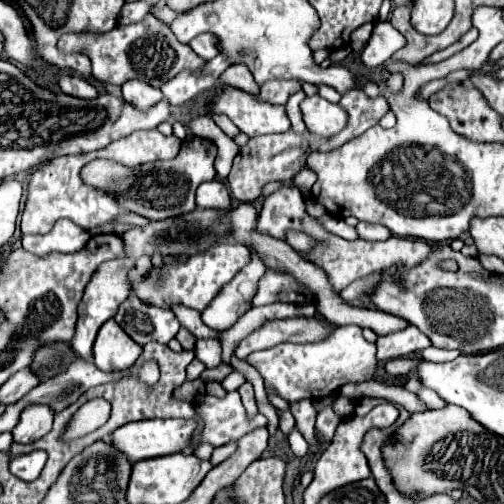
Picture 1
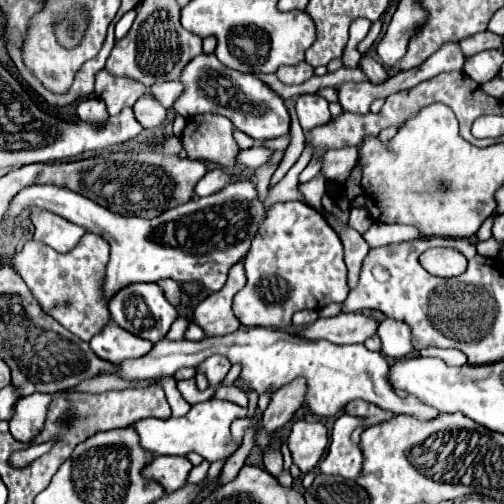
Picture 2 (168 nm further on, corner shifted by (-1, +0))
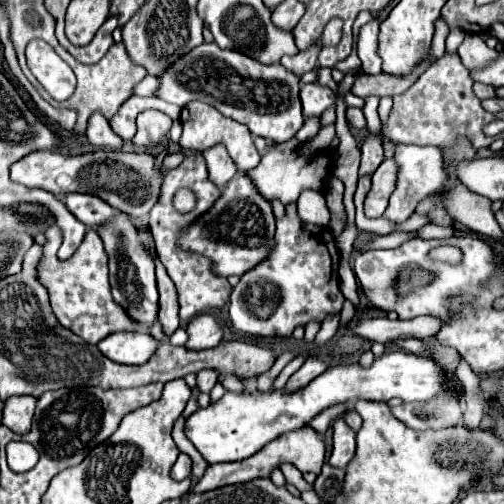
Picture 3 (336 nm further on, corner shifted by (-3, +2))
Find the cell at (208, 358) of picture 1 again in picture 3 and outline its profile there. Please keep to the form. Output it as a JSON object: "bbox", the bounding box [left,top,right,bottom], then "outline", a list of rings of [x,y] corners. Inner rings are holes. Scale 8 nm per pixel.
{"bbox":[197,369,219,393],"outline":[[[203,369],[197,373],[197,387],[201,389],[201,393],[209,393],[217,381],[219,373],[215,369]]]}

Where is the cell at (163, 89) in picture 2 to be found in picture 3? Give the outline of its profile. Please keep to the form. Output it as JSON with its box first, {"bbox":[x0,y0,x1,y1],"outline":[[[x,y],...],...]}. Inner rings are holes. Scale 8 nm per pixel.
{"bbox":[135,75,159,95],"outline":[[[147,75],[147,77],[137,85],[135,95],[155,95],[157,89],[159,89],[159,81],[157,81],[157,77],[149,77],[149,75]]]}

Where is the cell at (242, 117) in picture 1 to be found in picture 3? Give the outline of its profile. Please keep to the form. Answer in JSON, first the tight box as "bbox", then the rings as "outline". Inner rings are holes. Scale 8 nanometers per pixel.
{"bbox":[157,43,303,143],"outline":[[[203,43],[177,59],[163,75],[157,97],[167,103],[185,107],[191,101],[201,101],[225,117],[231,117],[249,127],[253,135],[269,141],[285,143],[303,127],[303,113],[299,101],[299,79],[281,65],[261,65],[243,53],[221,49],[215,43]]]}

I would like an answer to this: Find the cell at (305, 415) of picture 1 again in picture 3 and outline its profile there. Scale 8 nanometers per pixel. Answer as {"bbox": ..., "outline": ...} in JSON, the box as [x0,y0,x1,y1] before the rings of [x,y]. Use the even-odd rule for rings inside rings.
{"bbox":[189,427,325,493],"outline":[[[301,427],[295,431],[289,431],[277,439],[273,439],[271,443],[267,443],[261,451],[257,451],[255,455],[241,459],[241,461],[233,461],[233,463],[217,463],[217,465],[209,465],[205,475],[197,481],[197,485],[193,485],[189,489],[189,493],[207,493],[211,489],[217,487],[225,487],[225,485],[233,485],[233,483],[245,483],[257,477],[269,477],[269,473],[279,467],[281,461],[289,461],[293,463],[301,473],[313,471],[313,473],[321,473],[321,465],[323,465],[323,455],[325,455],[325,447],[323,447],[323,435],[317,433],[313,427]]]}

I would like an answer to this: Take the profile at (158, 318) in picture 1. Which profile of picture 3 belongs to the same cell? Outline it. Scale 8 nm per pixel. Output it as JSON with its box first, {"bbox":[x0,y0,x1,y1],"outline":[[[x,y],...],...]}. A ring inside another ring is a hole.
{"bbox":[95,215,159,329],"outline":[[[121,215],[121,221],[113,221],[113,225],[105,225],[105,229],[95,229],[103,243],[105,251],[109,255],[109,277],[111,277],[111,289],[113,299],[117,305],[121,305],[133,323],[139,325],[139,329],[149,329],[157,317],[159,317],[159,291],[155,283],[155,263],[145,257],[145,249],[137,245],[137,229],[133,229],[133,221],[125,215]]]}

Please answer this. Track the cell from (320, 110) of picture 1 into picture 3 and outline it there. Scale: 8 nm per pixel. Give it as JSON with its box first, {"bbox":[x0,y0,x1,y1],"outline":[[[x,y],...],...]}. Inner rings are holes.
{"bbox":[301,83,335,117],"outline":[[[307,83],[301,87],[301,103],[305,117],[321,117],[335,103],[335,93],[325,85]]]}

